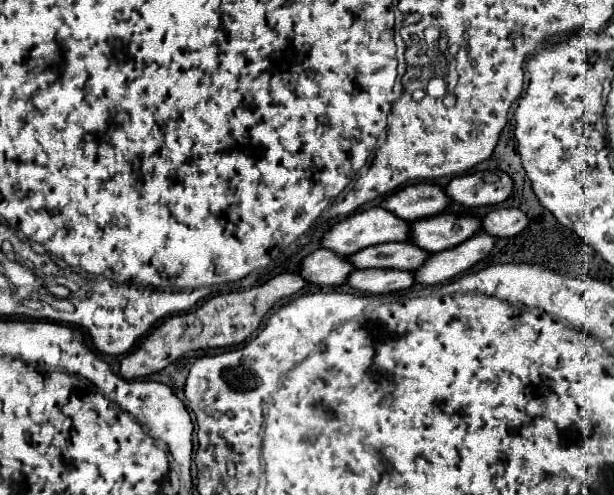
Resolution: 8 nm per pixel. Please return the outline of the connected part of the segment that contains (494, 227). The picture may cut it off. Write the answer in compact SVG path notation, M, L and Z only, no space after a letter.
M500 208L492 210L488 216L484 216L484 232L500 238L510 238L520 234L530 224L526 212L520 208Z

